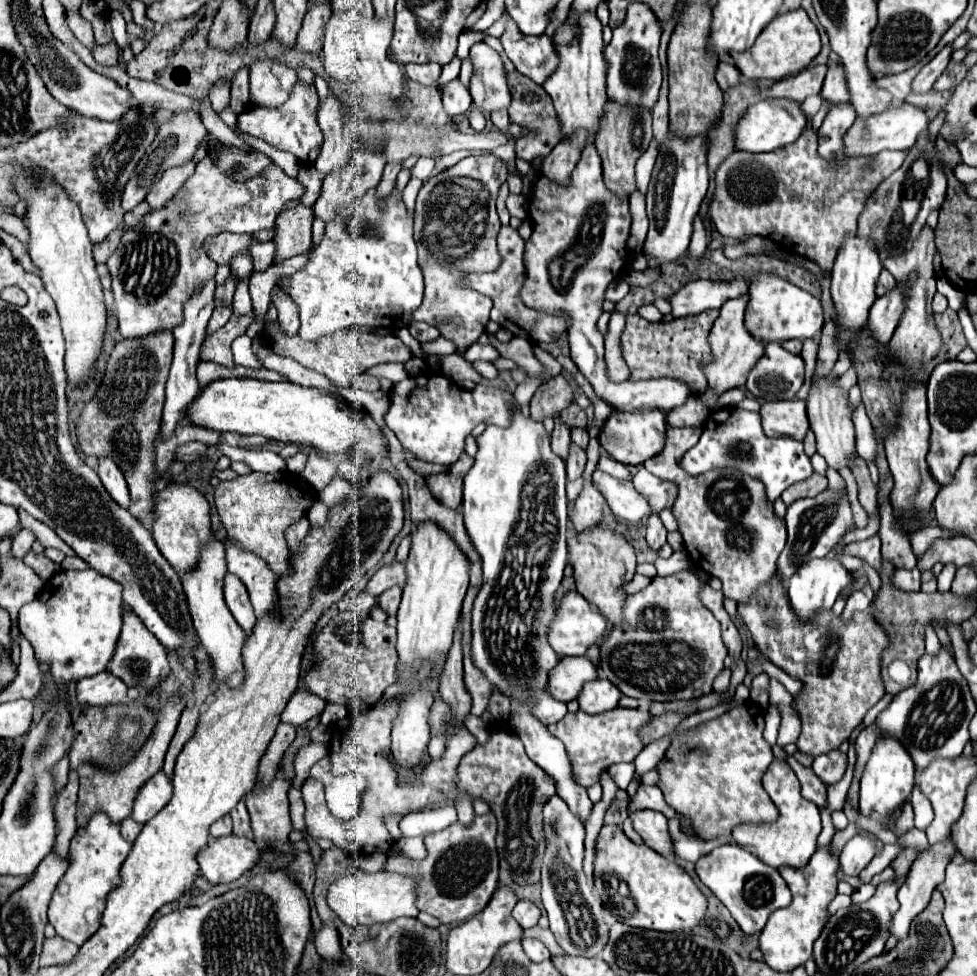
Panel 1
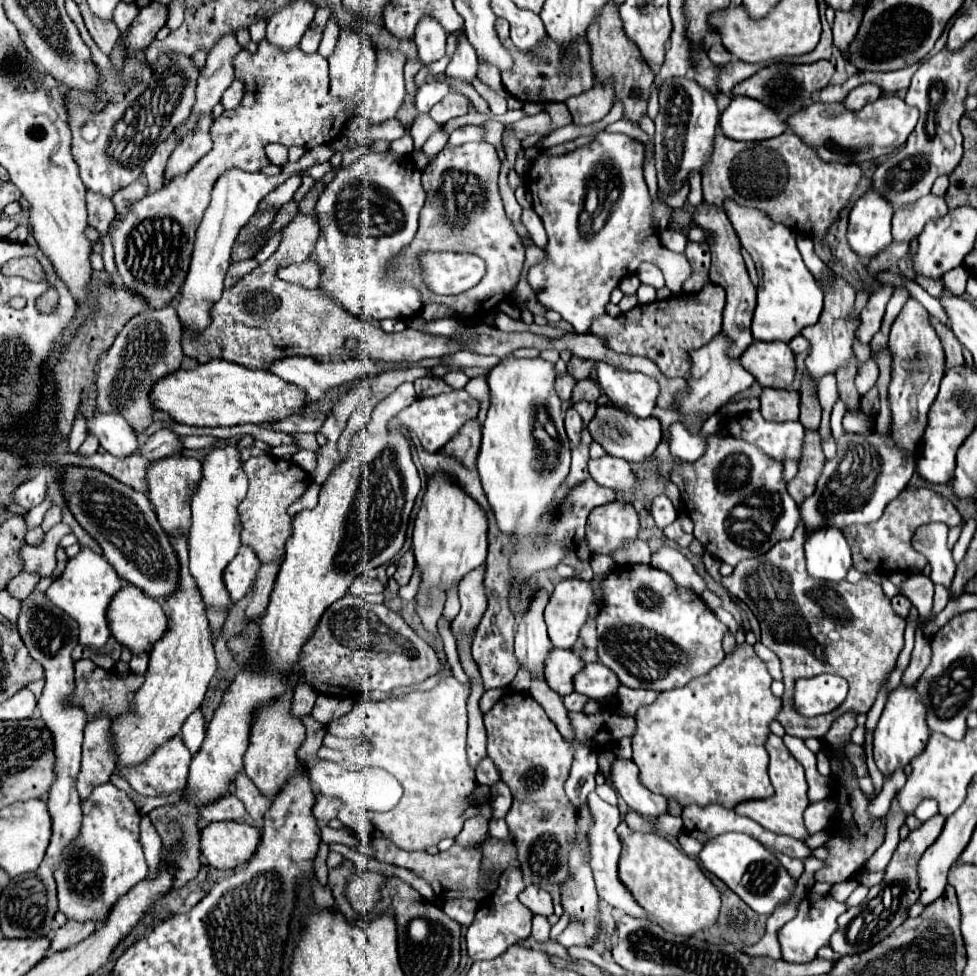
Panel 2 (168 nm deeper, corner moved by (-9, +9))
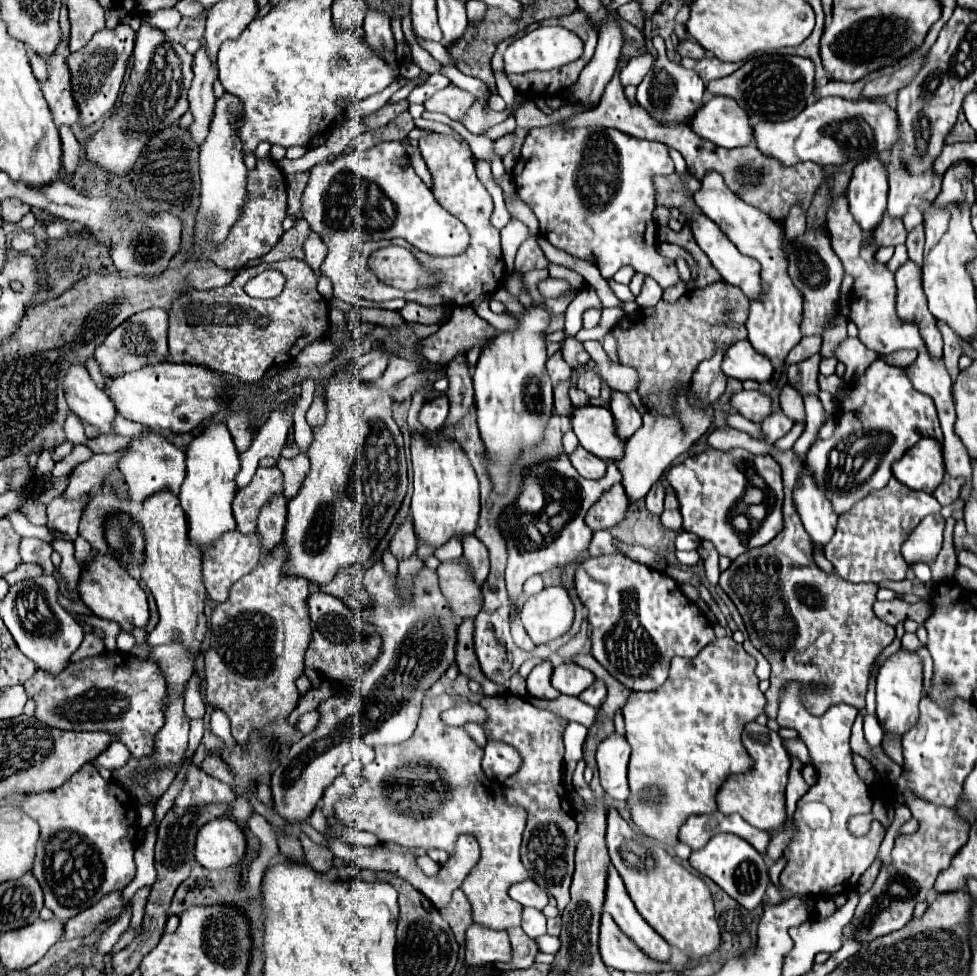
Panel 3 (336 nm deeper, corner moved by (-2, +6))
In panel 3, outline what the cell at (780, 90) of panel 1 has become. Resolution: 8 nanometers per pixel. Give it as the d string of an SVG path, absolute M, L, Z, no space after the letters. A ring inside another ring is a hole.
M762 55L746 61L728 77L710 81L706 91L712 95L726 95L746 109L752 123L758 121L786 121L806 107L806 99L814 93L814 63L794 55Z

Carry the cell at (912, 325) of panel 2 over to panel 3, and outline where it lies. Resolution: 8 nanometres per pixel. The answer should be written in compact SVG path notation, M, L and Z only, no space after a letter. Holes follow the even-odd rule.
M906 261L898 271L896 271L896 313L902 321L916 323L920 327L920 335L928 347L928 353L932 359L942 357L942 337L936 327L936 319L928 311L926 305L926 295L922 291L922 279L920 279L920 269L912 263Z

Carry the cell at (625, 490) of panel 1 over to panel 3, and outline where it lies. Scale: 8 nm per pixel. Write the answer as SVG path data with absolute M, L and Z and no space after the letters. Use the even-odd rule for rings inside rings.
M578 447L572 455L570 455L572 465L576 467L576 471L586 477L586 479L602 479L606 475L606 461L594 457L592 453L588 453L586 449Z

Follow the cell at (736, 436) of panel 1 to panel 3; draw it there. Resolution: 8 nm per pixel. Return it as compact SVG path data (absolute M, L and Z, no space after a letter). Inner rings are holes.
M776 411L774 415L770 415L766 421L762 421L762 433L764 433L764 443L766 445L774 445L774 441L782 439L790 429L792 429L792 421L786 419L786 415L782 411Z

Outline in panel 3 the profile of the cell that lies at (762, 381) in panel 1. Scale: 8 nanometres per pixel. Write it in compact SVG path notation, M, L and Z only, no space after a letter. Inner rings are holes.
M738 341L730 345L726 351L722 369L728 377L740 379L740 381L752 379L752 381L758 381L760 385L768 385L774 377L772 361L766 355L758 353L750 345L750 341Z

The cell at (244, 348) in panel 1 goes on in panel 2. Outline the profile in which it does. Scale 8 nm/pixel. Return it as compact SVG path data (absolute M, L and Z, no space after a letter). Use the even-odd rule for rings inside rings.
M297 356L271 362L269 370L279 378L283 378L285 382L299 386L307 402L319 400L327 388L345 384L361 372L367 372L367 376L377 374L377 368L373 364L359 362L357 359L321 364L315 362L313 358L297 358Z

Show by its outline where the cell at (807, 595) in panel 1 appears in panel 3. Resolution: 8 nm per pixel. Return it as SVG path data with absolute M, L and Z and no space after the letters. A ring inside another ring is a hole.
M806 467L802 471L800 481L800 487L794 491L794 505L798 509L806 533L810 535L812 545L824 549L824 545L828 545L834 535L838 515L834 513L834 509L830 509L830 501L822 497L822 489L814 483L812 473Z

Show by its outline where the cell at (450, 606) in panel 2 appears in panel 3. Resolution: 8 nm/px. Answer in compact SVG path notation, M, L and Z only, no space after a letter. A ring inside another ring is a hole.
M452 539L446 545L442 545L440 549L436 549L434 557L438 557L440 561L452 561L456 557L462 557L462 543L458 539Z

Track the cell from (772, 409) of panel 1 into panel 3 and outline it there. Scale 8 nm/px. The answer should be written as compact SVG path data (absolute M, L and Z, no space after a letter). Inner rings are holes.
M738 391L732 395L732 405L754 423L762 423L772 415L772 399L762 391Z

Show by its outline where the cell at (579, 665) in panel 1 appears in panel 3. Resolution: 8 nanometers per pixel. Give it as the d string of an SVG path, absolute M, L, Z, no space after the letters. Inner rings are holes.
M542 661L540 665L536 665L526 679L528 693L534 693L534 697L538 697L538 699L556 699L556 697L560 697L560 693L550 683L552 671L554 671L554 665L550 661Z

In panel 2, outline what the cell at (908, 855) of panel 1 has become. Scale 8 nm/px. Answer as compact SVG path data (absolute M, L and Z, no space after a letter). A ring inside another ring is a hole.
M935 814L933 818L923 822L917 830L911 830L909 836L899 842L891 862L885 868L883 880L869 890L867 898L859 906L849 908L845 914L839 916L839 930L831 936L831 948L835 950L837 956L869 950L881 938L887 938L897 926L901 926L907 920L909 908L919 900L917 862L923 856L923 852L939 838L943 824L945 824L945 818L941 818L941 814Z

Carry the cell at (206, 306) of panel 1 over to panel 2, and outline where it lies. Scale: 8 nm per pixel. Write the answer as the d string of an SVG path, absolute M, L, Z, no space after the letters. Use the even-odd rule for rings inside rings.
M229 170L217 178L217 184L213 184L211 192L211 202L203 214L203 220L197 228L197 238L195 238L195 248L191 256L191 266L185 278L185 284L181 288L181 304L177 306L177 314L181 322L193 330L201 332L209 326L209 308L213 302L221 298L223 292L223 278L229 268L229 256L231 248L235 244L235 238L239 230L247 224L247 220L255 214L259 202L281 182L285 180L285 172L281 176L263 176L263 174L249 174L243 170Z

